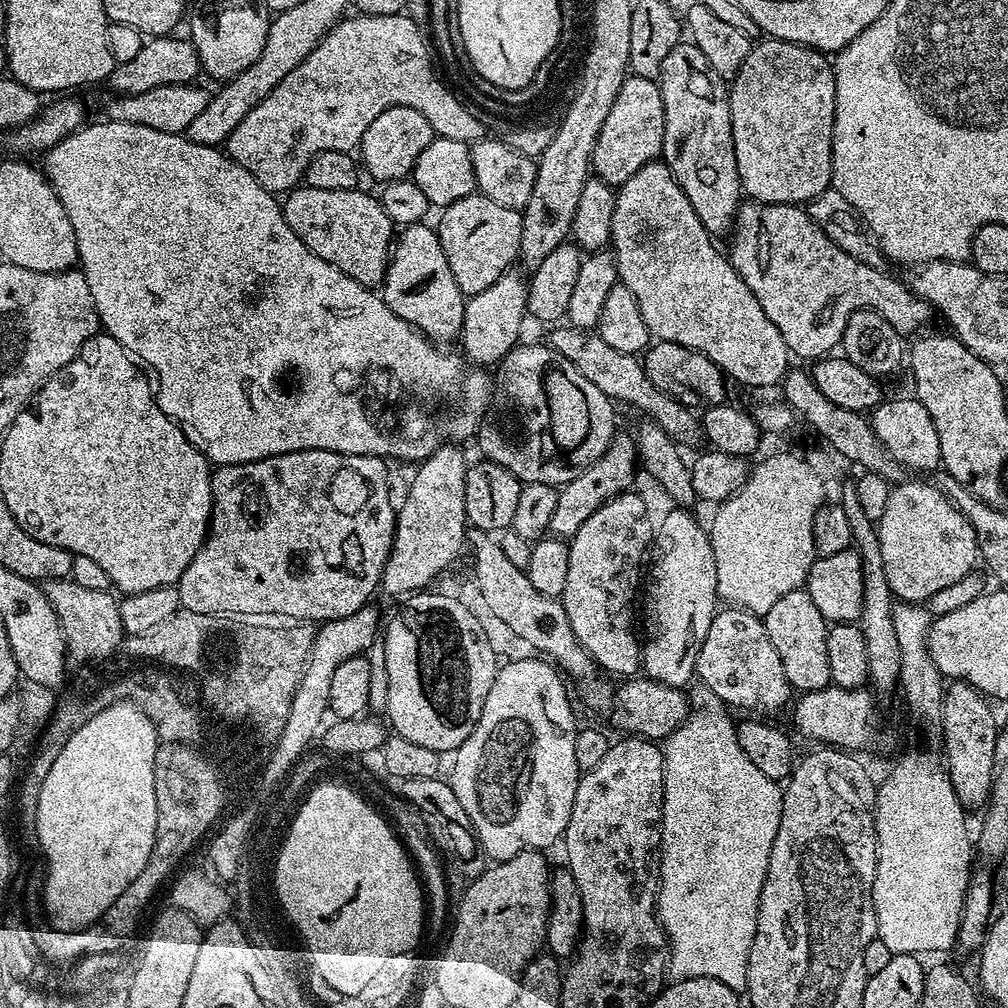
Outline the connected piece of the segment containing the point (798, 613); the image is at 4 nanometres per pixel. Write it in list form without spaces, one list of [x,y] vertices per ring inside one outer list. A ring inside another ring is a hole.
[[[807,590],[790,592],[778,599],[762,619],[774,650],[778,650],[778,658],[782,658],[782,674],[786,674],[786,682],[792,689],[803,694],[832,684],[830,662],[826,658],[826,634],[830,624],[822,618]]]

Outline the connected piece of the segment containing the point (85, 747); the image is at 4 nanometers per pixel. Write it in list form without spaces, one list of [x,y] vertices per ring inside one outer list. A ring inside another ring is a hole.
[[[117,702],[90,718],[66,742],[50,766],[38,794],[34,831],[40,839],[48,868],[43,907],[51,923],[63,930],[83,930],[95,925],[109,906],[138,878],[156,841],[158,802],[154,794],[154,726],[130,702]]]

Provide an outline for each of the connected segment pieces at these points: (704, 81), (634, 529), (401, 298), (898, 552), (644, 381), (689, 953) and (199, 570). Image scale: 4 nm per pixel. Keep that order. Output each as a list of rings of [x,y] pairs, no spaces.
[[[681,42],[666,54],[660,67],[658,77],[662,94],[662,110],[664,111],[664,150],[662,159],[674,174],[678,186],[690,198],[690,206],[694,206],[694,214],[702,218],[702,226],[711,232],[713,237],[731,229],[736,211],[742,203],[742,189],[738,178],[738,162],[734,158],[734,138],[732,137],[732,119],[728,105],[728,88],[714,70],[710,70],[710,62],[702,55],[702,50],[691,42]]]
[[[629,490],[606,501],[572,535],[568,544],[570,567],[566,569],[566,590],[562,597],[566,618],[570,618],[570,630],[574,630],[578,642],[582,642],[599,669],[605,668],[619,678],[635,677],[642,668],[642,640],[636,637],[638,593],[642,588],[642,569],[654,544],[654,520],[648,517],[648,504],[634,493]]]
[[[427,223],[407,225],[404,232],[395,237],[390,253],[387,274],[380,290],[380,295],[391,312],[419,329],[430,340],[443,344],[448,340],[455,341],[459,335],[462,322],[465,320],[465,294],[454,280],[446,254],[442,250],[439,231],[435,227],[427,228]]]
[[[911,478],[905,479],[903,482],[895,485],[892,488],[890,499],[886,501],[886,510],[882,513],[882,518],[878,521],[876,526],[876,533],[880,539],[880,545],[882,546],[882,566],[886,570],[886,582],[890,582],[890,590],[893,597],[897,601],[906,604],[924,604],[928,602],[931,596],[936,596],[939,592],[944,592],[947,588],[955,586],[959,580],[964,580],[972,572],[972,567],[978,564],[978,553],[976,551],[976,535],[974,534],[974,526],[970,526],[970,522],[962,515],[959,510],[948,500],[948,495],[940,488],[937,488],[935,483],[926,481],[924,478],[916,478],[920,480],[911,480]]]
[[[556,326],[549,332],[552,333],[546,337],[546,340],[550,347],[558,350],[562,358],[570,358],[570,362],[574,362],[574,367],[578,369],[578,374],[594,382],[594,386],[598,386],[598,390],[602,390],[602,394],[606,394],[609,400],[613,402],[621,400],[624,404],[633,404],[634,407],[641,408],[647,419],[656,421],[656,424],[662,426],[662,430],[666,430],[666,434],[670,434],[670,438],[681,446],[687,446],[694,443],[696,439],[698,441],[701,439],[702,424],[697,413],[695,416],[692,413],[695,411],[690,410],[689,405],[654,387],[648,381],[648,375],[639,355],[631,356],[622,354],[622,350],[612,349],[592,330]]]
[[[696,686],[696,689],[690,692],[690,704],[692,709],[689,711],[688,717],[671,732],[662,744],[664,801],[660,819],[660,888],[656,892],[656,915],[660,917],[660,925],[664,927],[664,934],[668,938],[670,949],[668,972],[673,981],[714,978],[718,982],[726,982],[726,986],[730,986],[730,990],[740,994],[748,986],[748,959],[750,958],[750,946],[754,942],[756,933],[760,891],[764,885],[774,834],[778,830],[778,822],[782,814],[784,794],[777,781],[766,778],[766,774],[762,774],[762,770],[758,770],[758,766],[754,766],[754,762],[750,762],[750,758],[746,758],[742,746],[738,746],[736,724],[728,717],[729,709],[721,704],[718,694],[714,694],[714,690]]]
[[[298,450],[297,452],[287,452],[286,454],[278,454],[271,456],[265,460],[251,460],[245,464],[221,464],[213,471],[212,474],[212,523],[208,537],[204,540],[204,544],[198,550],[198,554],[194,554],[194,558],[190,562],[190,566],[186,566],[186,570],[182,574],[179,582],[180,590],[180,607],[185,612],[193,612],[194,614],[202,614],[203,616],[219,617],[219,612],[233,612],[236,616],[260,616],[256,618],[272,618],[268,616],[288,616],[292,622],[327,622],[337,620],[338,618],[346,618],[346,614],[354,614],[359,608],[365,607],[369,603],[368,600],[372,596],[372,591],[379,589],[382,584],[384,567],[388,561],[388,555],[392,552],[392,539],[396,534],[396,513],[397,505],[392,504],[392,492],[388,489],[388,468],[379,456],[363,456],[362,454],[342,454],[334,450]]]

